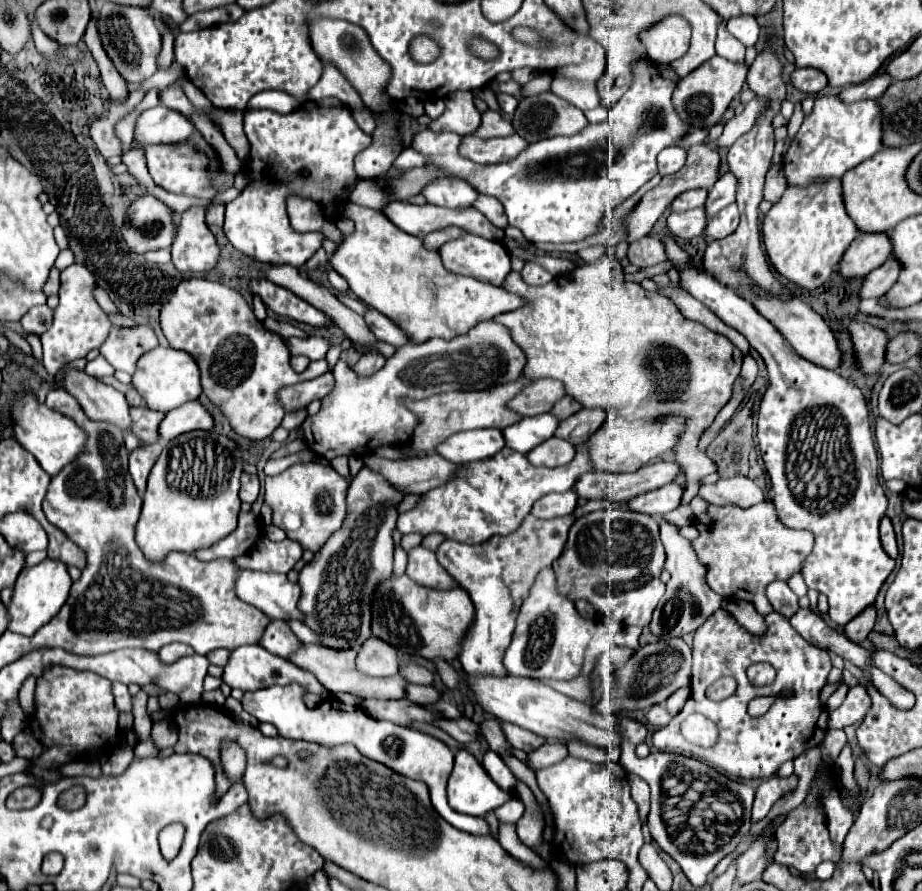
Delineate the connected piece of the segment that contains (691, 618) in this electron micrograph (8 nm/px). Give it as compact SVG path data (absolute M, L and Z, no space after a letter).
M661 521L661 541L667 553L665 569L671 573L671 579L667 583L665 595L661 597L659 605L653 611L653 621L649 627L651 633L661 639L683 637L687 633L695 633L721 607L723 597L707 587L705 567L695 559L695 551L691 551L691 543L679 535L679 529L675 525Z

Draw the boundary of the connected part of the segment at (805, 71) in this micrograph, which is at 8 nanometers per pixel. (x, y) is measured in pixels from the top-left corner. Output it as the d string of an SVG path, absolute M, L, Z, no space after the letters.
M797 67L791 77L789 77L791 85L807 95L817 95L825 85L827 85L827 77L813 67Z

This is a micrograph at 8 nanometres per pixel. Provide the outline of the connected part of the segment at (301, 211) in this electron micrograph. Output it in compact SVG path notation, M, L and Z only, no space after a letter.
M289 197L287 199L287 213L291 227L299 233L321 231L327 239L341 243L341 231L335 227L335 223L325 221L321 207L315 201L301 199L301 197Z

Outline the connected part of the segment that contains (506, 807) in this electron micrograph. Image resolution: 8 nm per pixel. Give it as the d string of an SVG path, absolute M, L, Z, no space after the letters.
M513 797L510 801L495 810L495 815L499 821L505 823L517 823L519 817L523 815L525 806L518 797Z

